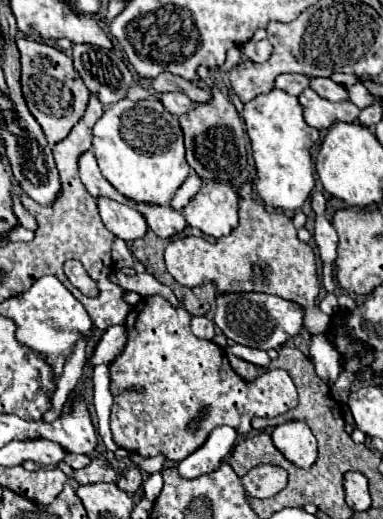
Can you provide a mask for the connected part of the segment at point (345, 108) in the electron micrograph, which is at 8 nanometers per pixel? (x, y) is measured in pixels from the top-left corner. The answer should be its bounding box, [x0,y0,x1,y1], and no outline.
[298,88,360,130]

